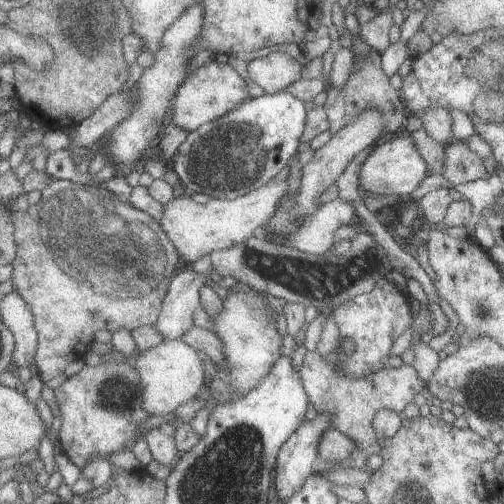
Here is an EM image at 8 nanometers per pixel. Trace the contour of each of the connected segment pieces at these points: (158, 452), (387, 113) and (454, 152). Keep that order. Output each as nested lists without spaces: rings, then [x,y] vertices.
[[[165,423],[148,432],[144,439],[148,442],[155,460],[170,468],[174,466],[180,454],[176,425]]]
[[[350,13],[346,16],[346,28],[353,32],[355,36],[354,56],[359,62],[359,68],[351,73],[349,81],[342,90],[338,90],[332,86],[328,93],[328,99],[325,107],[329,112],[329,117],[332,123],[331,132],[335,135],[344,127],[351,124],[360,115],[365,113],[371,107],[376,107],[384,112],[385,132],[384,138],[377,142],[376,147],[379,147],[382,142],[396,136],[400,131],[404,130],[407,120],[410,117],[410,112],[406,109],[406,104],[402,100],[400,89],[394,88],[390,82],[390,76],[384,72],[382,68],[382,53],[370,46],[360,34],[361,20],[357,13]]]
[[[454,140],[446,148],[442,175],[454,186],[482,179],[487,175],[484,160],[468,147],[468,142]]]

